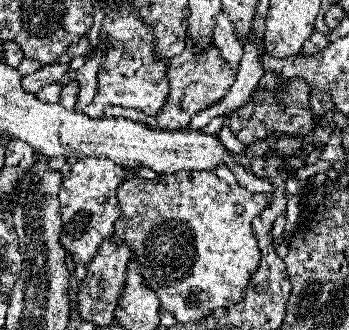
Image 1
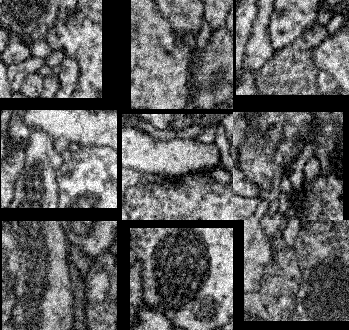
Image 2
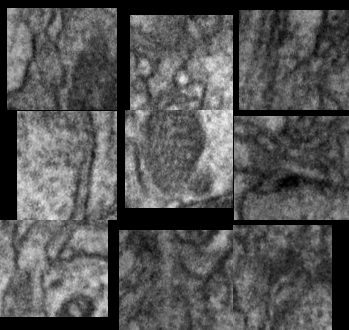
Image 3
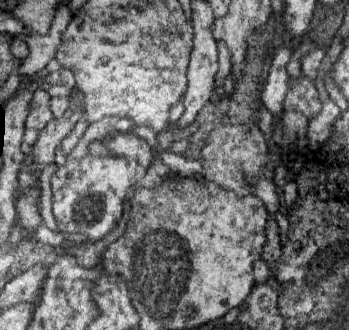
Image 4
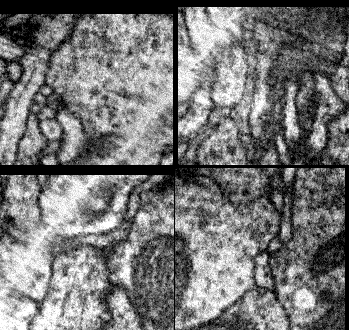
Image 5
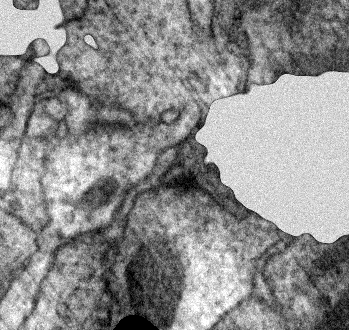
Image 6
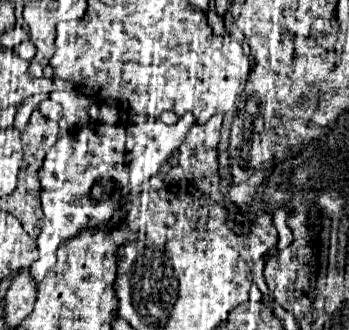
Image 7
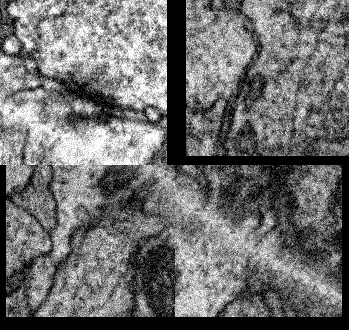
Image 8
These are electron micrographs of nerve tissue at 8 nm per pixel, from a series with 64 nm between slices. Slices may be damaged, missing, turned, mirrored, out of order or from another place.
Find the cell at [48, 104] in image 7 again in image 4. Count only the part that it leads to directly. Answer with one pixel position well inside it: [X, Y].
[59, 105]

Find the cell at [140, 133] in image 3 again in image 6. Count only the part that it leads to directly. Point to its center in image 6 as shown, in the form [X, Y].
[184, 263]

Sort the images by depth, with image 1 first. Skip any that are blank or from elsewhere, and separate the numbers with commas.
1, 2, 3, 4, 5, 6, 7, 8

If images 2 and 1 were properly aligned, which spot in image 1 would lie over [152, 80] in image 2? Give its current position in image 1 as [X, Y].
[138, 82]

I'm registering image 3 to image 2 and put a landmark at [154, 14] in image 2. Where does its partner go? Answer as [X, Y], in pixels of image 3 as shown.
[40, 126]

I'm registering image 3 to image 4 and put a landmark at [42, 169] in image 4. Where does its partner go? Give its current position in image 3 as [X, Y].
[33, 265]

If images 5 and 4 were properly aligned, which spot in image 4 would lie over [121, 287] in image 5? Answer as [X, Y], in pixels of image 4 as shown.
[116, 285]

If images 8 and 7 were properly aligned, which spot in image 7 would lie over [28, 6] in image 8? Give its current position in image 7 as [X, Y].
[43, 11]

